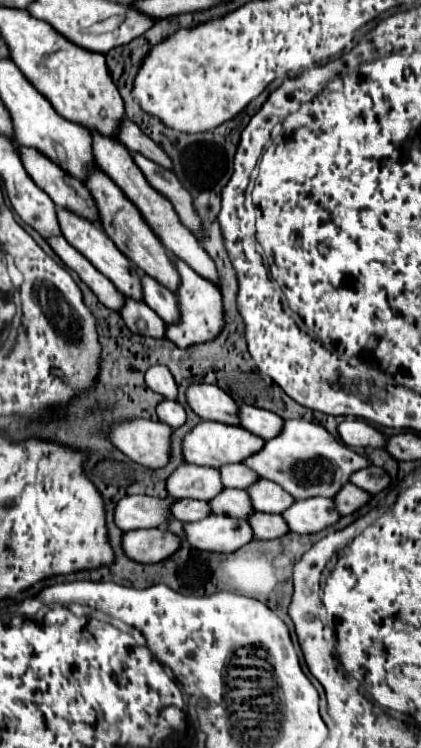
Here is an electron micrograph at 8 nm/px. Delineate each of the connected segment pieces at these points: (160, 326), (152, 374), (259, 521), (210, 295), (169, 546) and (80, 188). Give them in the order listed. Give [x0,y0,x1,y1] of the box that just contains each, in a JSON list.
[[120,297,166,337],[146,365,176,399],[246,511,288,539],[166,251,224,347],[122,529,180,563],[18,145,98,221]]

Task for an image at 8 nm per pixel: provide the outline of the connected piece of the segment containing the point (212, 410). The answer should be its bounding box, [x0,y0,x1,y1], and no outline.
[186,383,238,425]

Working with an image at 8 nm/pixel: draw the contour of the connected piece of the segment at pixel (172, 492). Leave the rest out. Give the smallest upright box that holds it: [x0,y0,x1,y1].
[166,463,222,501]

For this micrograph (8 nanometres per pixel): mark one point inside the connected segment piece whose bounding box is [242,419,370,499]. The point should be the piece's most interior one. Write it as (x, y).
(304, 459)

